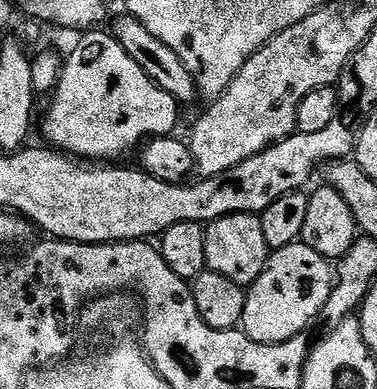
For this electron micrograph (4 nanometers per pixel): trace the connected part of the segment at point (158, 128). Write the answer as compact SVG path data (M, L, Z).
M91 29L81 36L82 39L65 56L62 72L54 86L50 108L46 111L46 120L42 131L46 134L45 142L71 157L87 161L118 161L134 146L145 144L146 140L155 137L170 137L175 134L174 126L178 123L180 104L173 99L114 39L113 34L102 32L102 29Z

